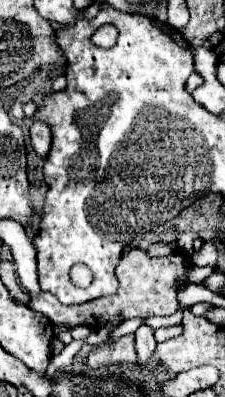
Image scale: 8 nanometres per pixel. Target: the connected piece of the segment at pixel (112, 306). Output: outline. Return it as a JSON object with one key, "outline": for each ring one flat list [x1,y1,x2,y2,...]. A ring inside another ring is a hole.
{"outline":[[129,250,123,254,119,266,115,268,115,276,119,280,119,288,111,296,103,296,79,306,65,306,61,304,51,292,39,292,37,296,29,298,29,306,41,314,45,314,53,324,67,324,73,326,89,326,91,330,103,328,107,320,113,320,117,316,127,318,147,318,147,316,171,316,177,312,179,302,175,298,177,290,185,286,185,272,187,272,187,258,181,254,169,254,163,258,149,258,145,250]]}

